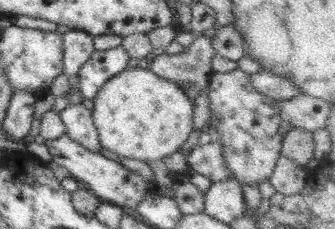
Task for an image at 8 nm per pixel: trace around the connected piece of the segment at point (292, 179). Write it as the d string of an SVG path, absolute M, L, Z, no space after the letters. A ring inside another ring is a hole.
M281 155L268 182L275 188L276 193L294 196L305 187L307 177L304 167Z

